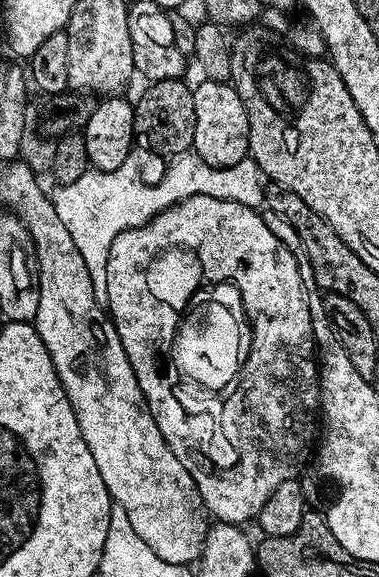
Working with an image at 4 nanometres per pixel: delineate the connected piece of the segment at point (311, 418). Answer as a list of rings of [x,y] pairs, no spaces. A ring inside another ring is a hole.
[[[194,195],[170,206],[157,217],[151,217],[145,225],[122,231],[122,235],[110,243],[110,255],[102,277],[106,312],[118,331],[118,339],[122,339],[130,367],[134,367],[138,387],[142,387],[149,405],[161,405],[161,409],[154,412],[154,423],[158,423],[158,431],[162,431],[162,439],[166,439],[170,451],[178,455],[178,463],[182,463],[182,467],[190,473],[202,495],[205,510],[223,524],[242,525],[247,517],[255,518],[278,483],[299,478],[305,472],[318,437],[318,418],[322,413],[318,350],[310,319],[310,301],[304,298],[306,279],[298,271],[296,256],[283,245],[278,235],[274,235],[274,231],[270,231],[270,227],[266,227],[263,216],[257,210],[237,201]],[[215,282],[236,285],[252,328],[251,353],[242,366],[242,377],[248,380],[248,402],[244,405],[244,418],[240,421],[239,457],[234,469],[242,477],[237,481],[230,477],[231,474],[223,473],[217,464],[217,458],[222,453],[212,440],[218,433],[218,426],[202,419],[202,399],[191,403],[176,401],[171,383],[160,370],[160,345],[171,342],[177,332],[177,329],[168,329],[168,321],[164,321],[164,333],[160,333],[160,325],[156,325],[156,317],[164,313],[160,305],[187,306],[192,292],[199,285],[204,287]]]

